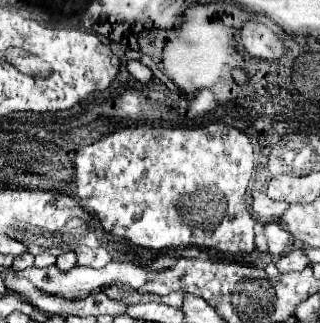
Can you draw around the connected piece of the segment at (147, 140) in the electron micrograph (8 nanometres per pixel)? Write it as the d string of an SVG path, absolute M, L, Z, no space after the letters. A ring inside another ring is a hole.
M213 123L199 129L163 127L123 127L105 139L81 147L75 157L76 191L83 205L93 211L101 227L143 249L207 247L221 253L253 253L255 219L245 203L245 191L255 171L253 145L245 133L227 125Z

